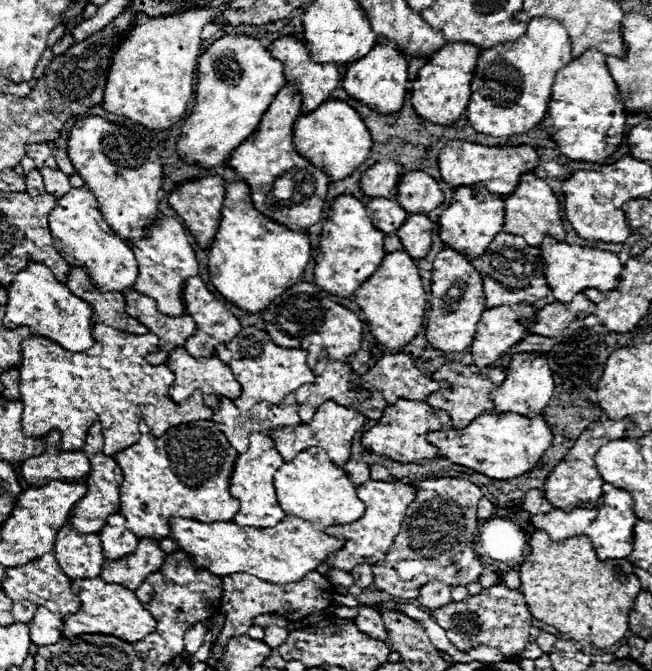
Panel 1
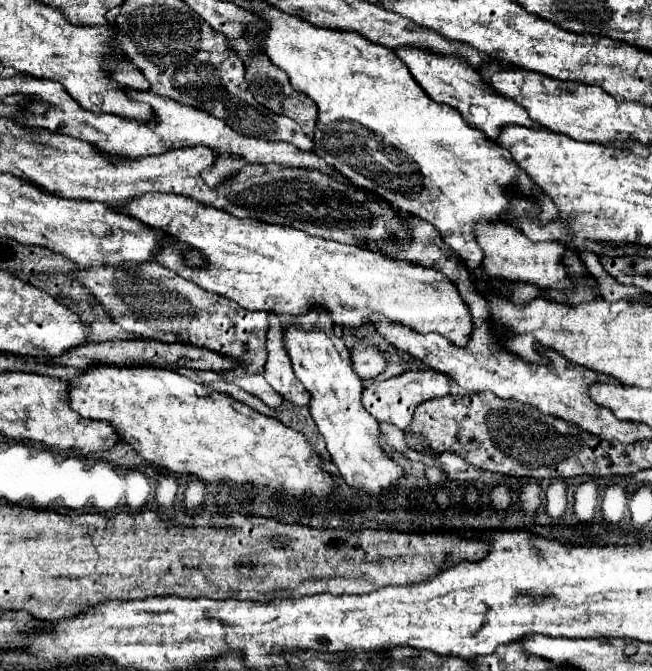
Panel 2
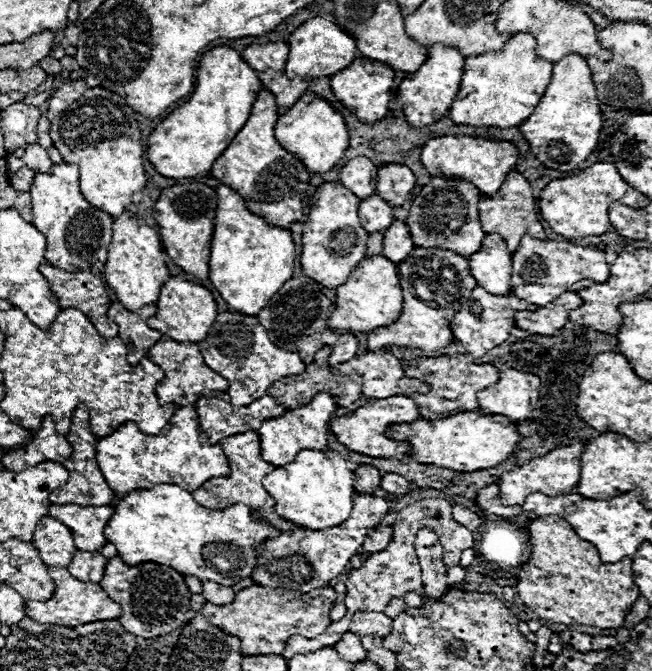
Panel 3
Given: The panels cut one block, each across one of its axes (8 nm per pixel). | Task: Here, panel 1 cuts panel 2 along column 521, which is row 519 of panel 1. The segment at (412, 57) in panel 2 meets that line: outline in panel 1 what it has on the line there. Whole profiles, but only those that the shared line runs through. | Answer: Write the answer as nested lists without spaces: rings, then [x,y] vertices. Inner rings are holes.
[[[122,514],[108,516],[104,528],[98,532],[104,556],[110,560],[132,554],[138,546],[138,536],[126,528],[126,520]]]

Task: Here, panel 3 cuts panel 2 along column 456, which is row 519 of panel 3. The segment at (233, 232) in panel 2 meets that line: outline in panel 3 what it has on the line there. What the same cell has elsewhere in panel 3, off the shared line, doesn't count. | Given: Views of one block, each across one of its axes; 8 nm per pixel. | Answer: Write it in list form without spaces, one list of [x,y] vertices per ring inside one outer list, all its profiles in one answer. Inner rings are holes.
[[[300,450],[292,464],[276,468],[264,478],[264,488],[276,500],[276,514],[300,524],[302,528],[322,530],[348,520],[352,512],[354,472],[334,450]]]

